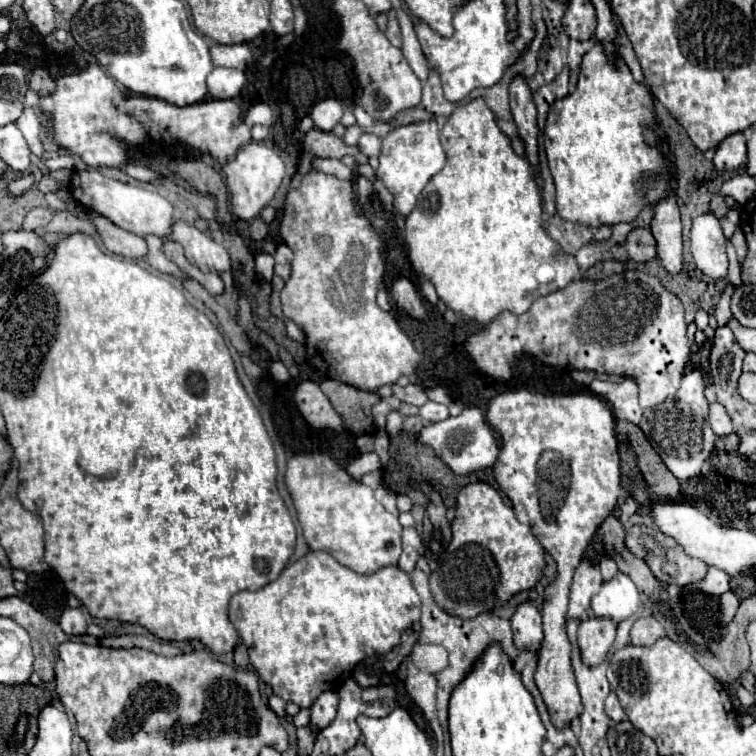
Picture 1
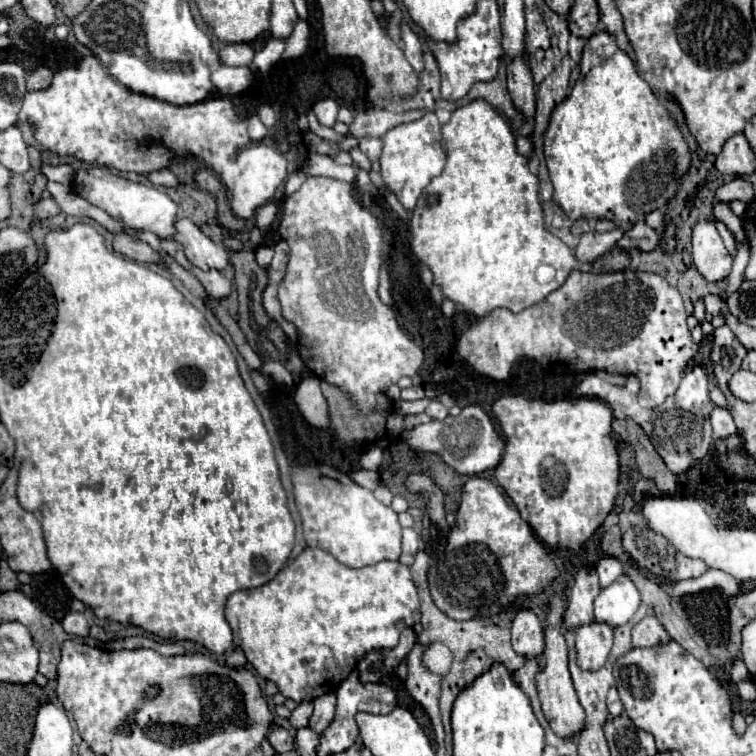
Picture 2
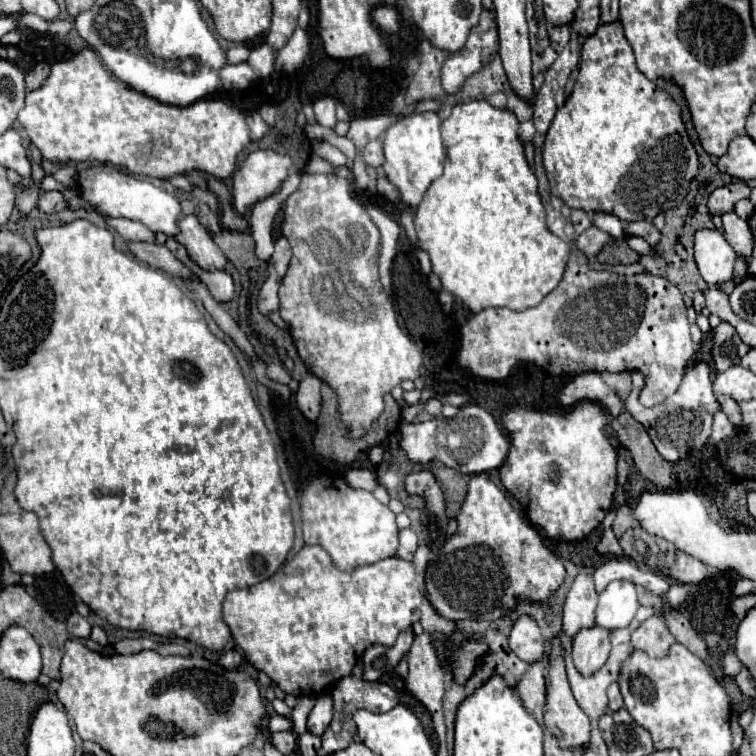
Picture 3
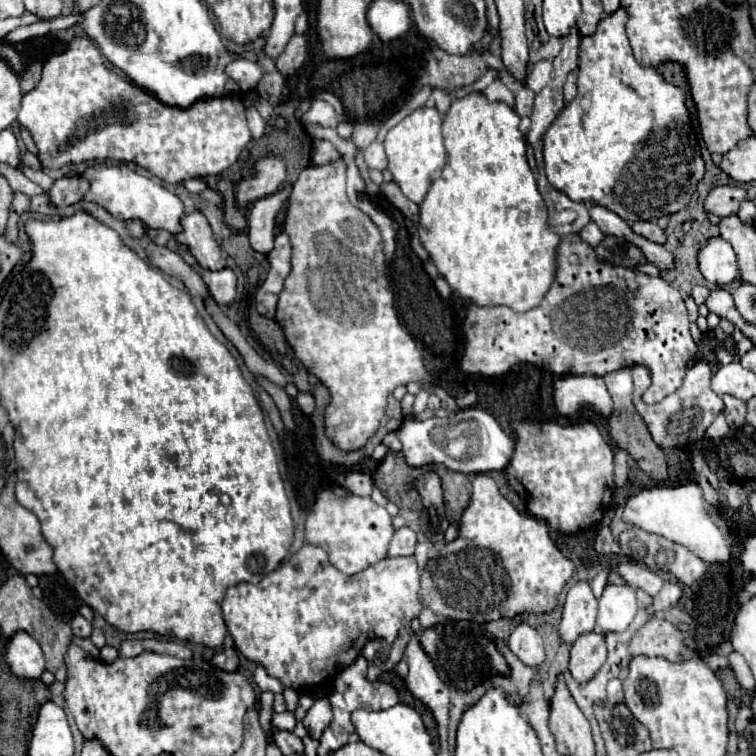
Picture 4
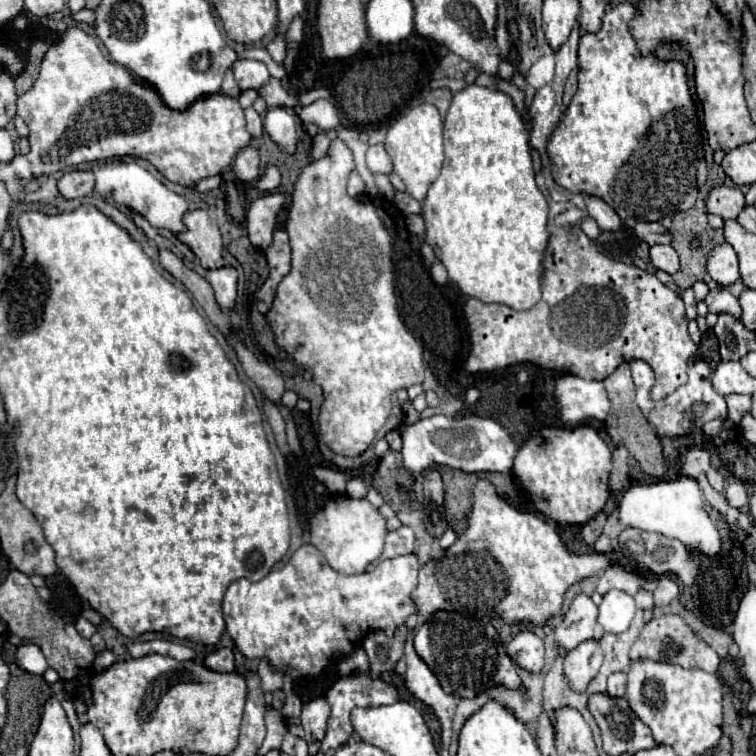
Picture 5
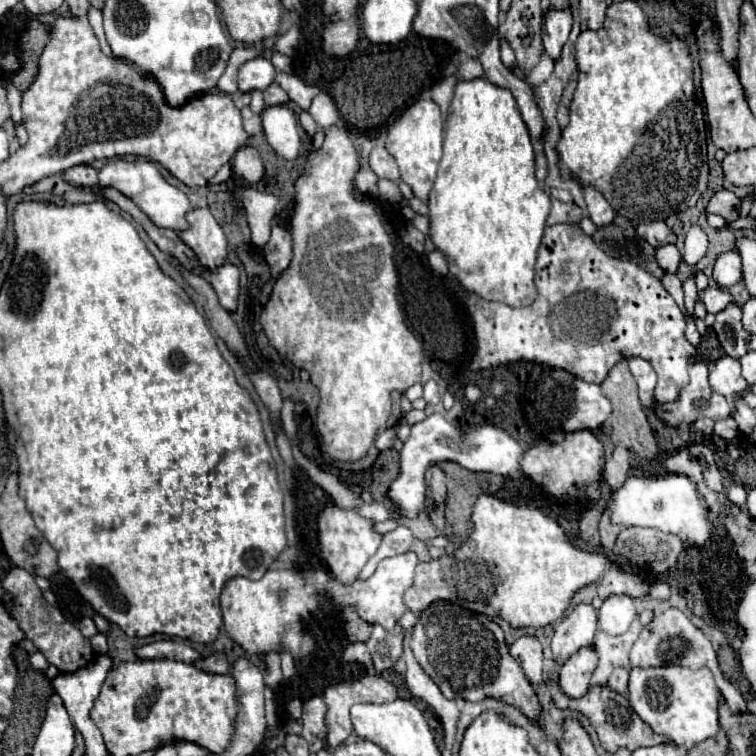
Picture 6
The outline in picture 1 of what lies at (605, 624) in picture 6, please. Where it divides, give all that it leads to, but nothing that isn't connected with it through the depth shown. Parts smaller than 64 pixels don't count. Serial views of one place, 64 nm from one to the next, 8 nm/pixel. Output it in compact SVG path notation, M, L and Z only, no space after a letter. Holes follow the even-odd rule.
M618 572L614 580L604 582L600 592L592 598L592 612L598 618L610 618L620 624L622 620L634 616L640 608L640 592L634 582Z

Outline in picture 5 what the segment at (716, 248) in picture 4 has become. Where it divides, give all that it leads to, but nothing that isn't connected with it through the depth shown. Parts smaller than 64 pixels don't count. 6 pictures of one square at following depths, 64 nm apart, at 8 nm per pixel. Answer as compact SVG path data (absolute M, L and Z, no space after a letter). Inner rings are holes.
M730 244L716 246L708 258L708 274L720 286L730 286L740 278L738 256Z

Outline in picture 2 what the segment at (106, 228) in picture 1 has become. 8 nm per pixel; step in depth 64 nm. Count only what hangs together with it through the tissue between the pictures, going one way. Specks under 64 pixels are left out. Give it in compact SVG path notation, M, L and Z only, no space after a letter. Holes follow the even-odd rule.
M116 234L116 238L114 238L114 248L116 248L120 254L124 254L124 256L140 262L140 264L158 264L158 262L160 262L160 254L158 254L156 250L152 250L146 242L138 240L136 236Z

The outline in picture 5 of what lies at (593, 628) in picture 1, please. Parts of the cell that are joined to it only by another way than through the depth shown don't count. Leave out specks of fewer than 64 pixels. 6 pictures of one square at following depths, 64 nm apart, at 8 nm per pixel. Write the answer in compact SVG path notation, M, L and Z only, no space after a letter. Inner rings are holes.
M596 640L582 642L564 658L564 678L574 692L584 692L602 664L602 650Z

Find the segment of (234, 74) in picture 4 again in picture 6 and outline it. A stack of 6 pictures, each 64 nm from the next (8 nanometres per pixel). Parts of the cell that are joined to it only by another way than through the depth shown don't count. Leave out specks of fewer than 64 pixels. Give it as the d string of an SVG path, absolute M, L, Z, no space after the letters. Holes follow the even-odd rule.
M264 58L248 60L238 72L238 88L240 92L266 90L274 82L274 76L276 76L276 70L270 60L264 60Z

